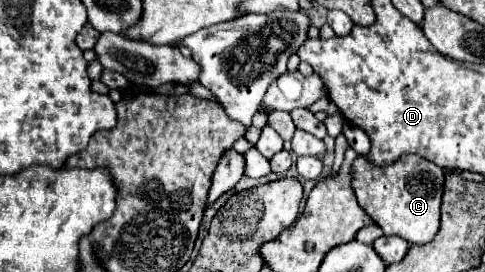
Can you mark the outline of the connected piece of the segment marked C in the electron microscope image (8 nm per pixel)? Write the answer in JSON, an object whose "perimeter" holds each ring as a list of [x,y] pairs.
{"perimeter":[[[404,155],[384,169],[372,167],[366,157],[358,157],[354,163],[352,189],[358,205],[382,227],[384,235],[398,235],[410,245],[428,243],[438,233],[442,187],[444,171],[420,155]]]}

